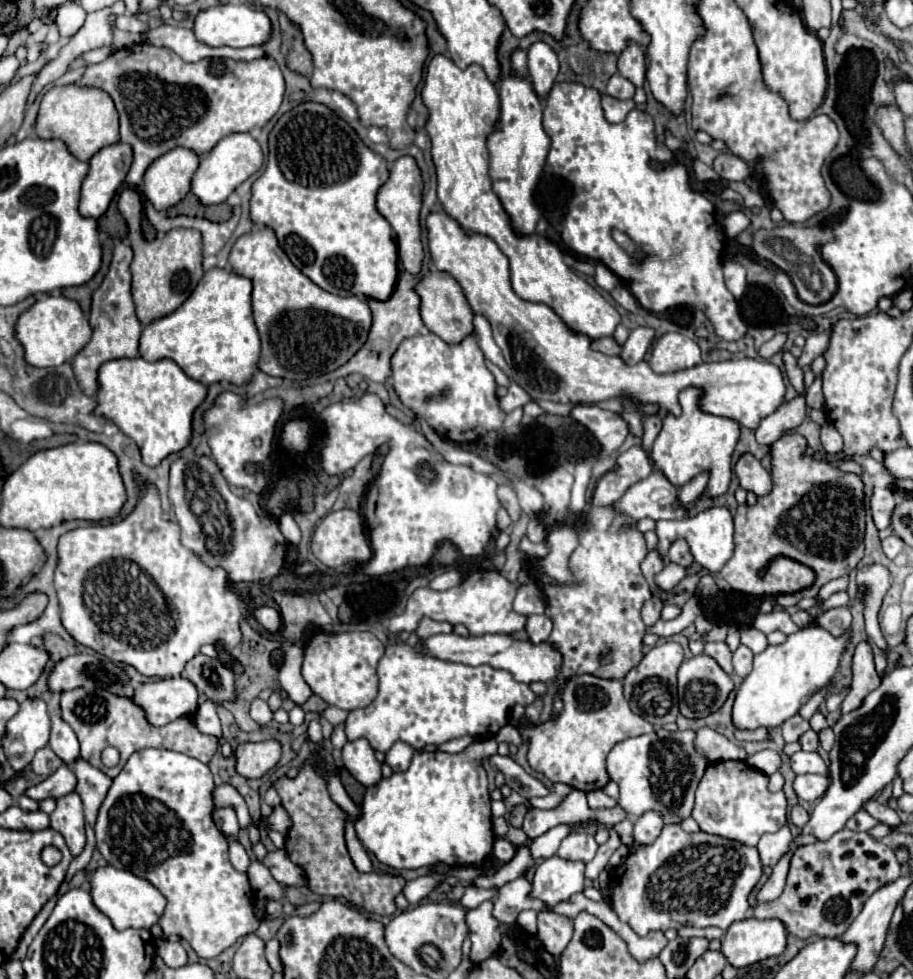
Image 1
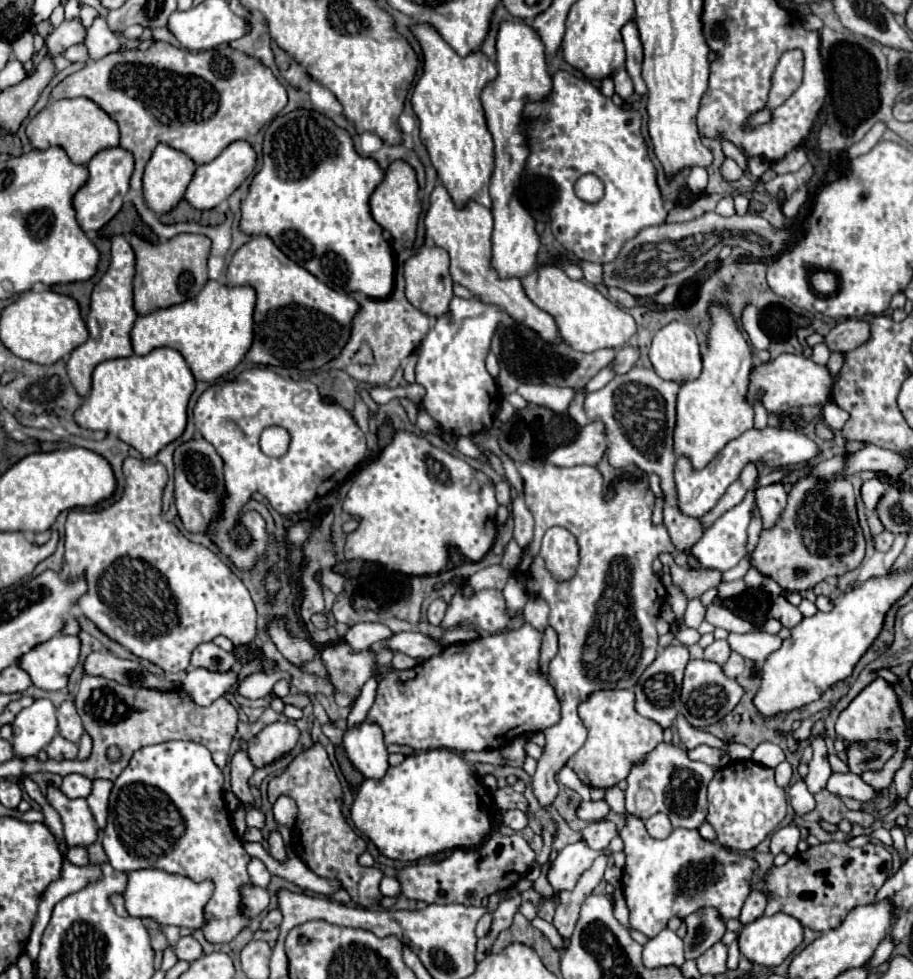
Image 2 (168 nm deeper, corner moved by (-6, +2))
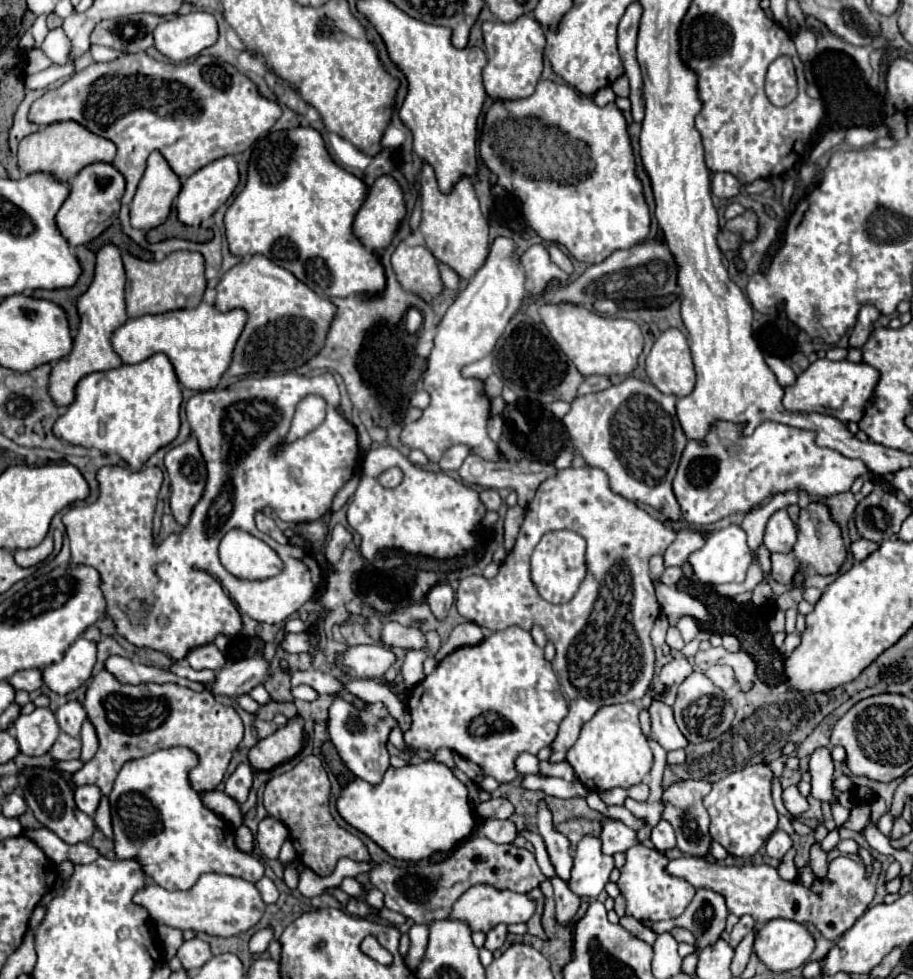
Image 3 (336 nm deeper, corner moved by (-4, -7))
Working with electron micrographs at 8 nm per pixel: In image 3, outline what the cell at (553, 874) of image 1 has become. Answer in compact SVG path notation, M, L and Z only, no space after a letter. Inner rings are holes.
M585 836L573 854L573 870L567 882L569 890L577 896L595 898L603 890L613 870L613 856L601 854L599 838Z

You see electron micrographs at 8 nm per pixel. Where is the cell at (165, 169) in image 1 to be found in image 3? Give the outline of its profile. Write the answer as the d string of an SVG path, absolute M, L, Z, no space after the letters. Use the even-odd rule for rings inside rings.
M151 152L137 194L129 204L133 228L149 230L163 224L179 192L181 178L171 170L161 152Z

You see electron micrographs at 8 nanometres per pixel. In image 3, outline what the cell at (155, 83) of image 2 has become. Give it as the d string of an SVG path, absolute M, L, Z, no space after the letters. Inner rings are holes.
M135 52L105 64L87 66L85 70L73 74L59 88L45 92L39 100L33 102L29 112L29 120L39 126L47 126L59 120L75 120L87 126L91 132L115 142L117 156L113 164L117 170L121 170L127 182L123 204L131 204L137 184L143 176L147 156L153 150L159 150L173 168L173 172L181 180L185 180L217 158L235 156L247 150L261 134L265 134L277 122L279 116L281 106L277 102L265 98L253 80L249 80L235 66L219 58L197 56L195 60L173 64L155 60L145 52Z

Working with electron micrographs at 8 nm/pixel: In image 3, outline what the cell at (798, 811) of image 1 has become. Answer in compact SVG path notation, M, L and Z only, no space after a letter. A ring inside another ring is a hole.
M789 786L783 790L783 804L785 808L793 814L793 816L801 816L803 812L809 810L807 798L801 796L801 792L797 790L797 786Z

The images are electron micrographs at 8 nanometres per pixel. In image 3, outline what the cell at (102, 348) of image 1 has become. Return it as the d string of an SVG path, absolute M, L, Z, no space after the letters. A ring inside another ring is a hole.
M107 244L97 252L93 284L77 300L77 310L81 316L81 326L79 326L79 334L75 336L73 350L69 356L65 356L57 364L53 364L53 370L51 370L49 394L53 394L53 400L57 402L57 406L69 406L75 402L75 388L77 388L79 380L85 378L87 374L101 372L101 370L113 370L123 364L119 354L111 346L113 332L129 320L127 310L125 310L125 268L123 268L121 252L117 246Z

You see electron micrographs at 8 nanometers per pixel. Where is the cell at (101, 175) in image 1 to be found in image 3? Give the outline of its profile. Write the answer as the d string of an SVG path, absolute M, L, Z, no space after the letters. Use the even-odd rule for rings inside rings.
M95 162L85 166L69 184L69 198L57 212L57 226L65 234L69 246L81 246L95 240L103 230L107 230L119 216L121 198L125 192L123 174L107 162Z

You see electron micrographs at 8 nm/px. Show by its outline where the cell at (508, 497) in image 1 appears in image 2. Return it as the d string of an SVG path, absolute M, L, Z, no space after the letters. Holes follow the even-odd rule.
M505 481L495 483L495 491L497 491L497 501L499 505L509 505L511 503L511 489Z

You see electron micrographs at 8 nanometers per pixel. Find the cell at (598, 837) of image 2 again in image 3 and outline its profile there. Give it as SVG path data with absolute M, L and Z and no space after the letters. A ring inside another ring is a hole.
M607 820L599 834L601 852L603 854L617 854L629 850L637 842L637 832L625 826L621 820Z

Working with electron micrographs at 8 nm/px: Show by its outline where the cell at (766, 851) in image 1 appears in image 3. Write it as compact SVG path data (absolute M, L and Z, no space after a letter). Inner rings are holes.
M775 830L775 832L773 832L769 838L767 838L765 850L767 850L767 854L769 854L771 858L777 858L777 860L781 860L781 858L785 856L785 852L787 852L791 846L793 846L791 838L789 838L785 832L781 832L781 830Z

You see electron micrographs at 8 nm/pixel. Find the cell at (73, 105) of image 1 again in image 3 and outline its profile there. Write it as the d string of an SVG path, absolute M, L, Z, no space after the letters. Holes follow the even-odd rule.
M63 120L63 122L53 122L49 126L43 126L41 130L25 136L19 144L17 158L19 158L19 168L25 174L49 172L51 176L69 182L79 174L79 170L83 170L93 162L113 162L115 150L117 148L107 138L93 134L91 130L87 130L75 120Z

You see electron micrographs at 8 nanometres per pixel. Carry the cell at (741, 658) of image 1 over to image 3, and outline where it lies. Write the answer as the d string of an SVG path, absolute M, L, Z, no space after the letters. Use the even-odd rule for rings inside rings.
M713 666L705 672L721 690L729 690L735 686L735 672L731 666Z

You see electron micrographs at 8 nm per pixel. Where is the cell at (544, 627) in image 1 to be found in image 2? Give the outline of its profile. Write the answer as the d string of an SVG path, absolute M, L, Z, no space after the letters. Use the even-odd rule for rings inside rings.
M547 627L545 635L543 635L543 645L541 645L541 667L547 669L547 663L555 657L557 653L557 633Z

